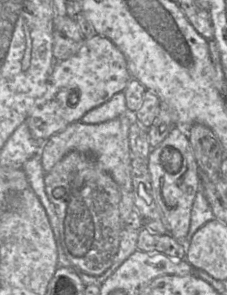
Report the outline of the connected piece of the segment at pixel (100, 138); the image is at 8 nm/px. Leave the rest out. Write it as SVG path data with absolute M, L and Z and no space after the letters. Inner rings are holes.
M126 112L125 114L119 116L118 118L99 124L86 124L83 123L82 121L72 123L69 126L67 126L64 130L54 134L47 141L45 141L43 143L43 149L42 149L42 166L46 174L50 172L52 168L60 160L63 159L64 156L66 156L68 153L72 151L78 151L83 154L88 154L92 158L94 158L94 160L98 163L98 165L105 172L107 172L119 186L119 190L121 192L120 214L123 222L123 228L124 228L124 222L130 216L131 212L135 210L132 175L131 175L132 153L129 145L129 129L132 124L132 116L133 116L132 112Z

